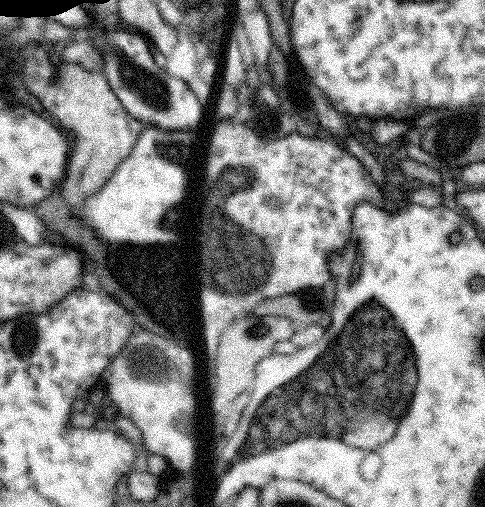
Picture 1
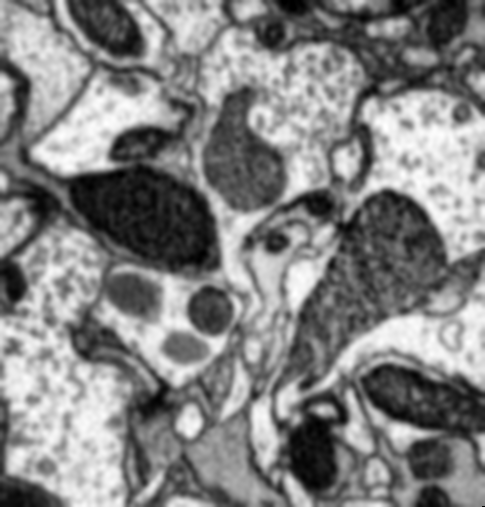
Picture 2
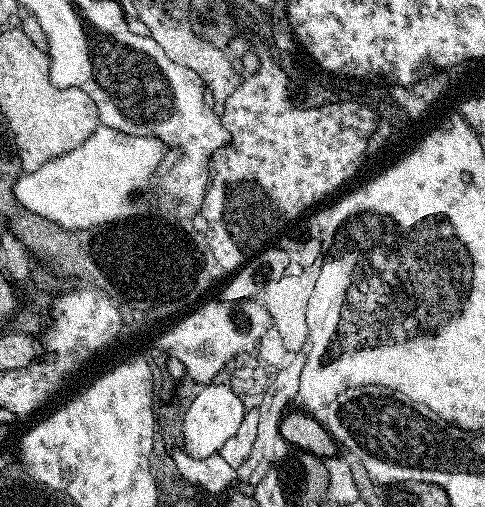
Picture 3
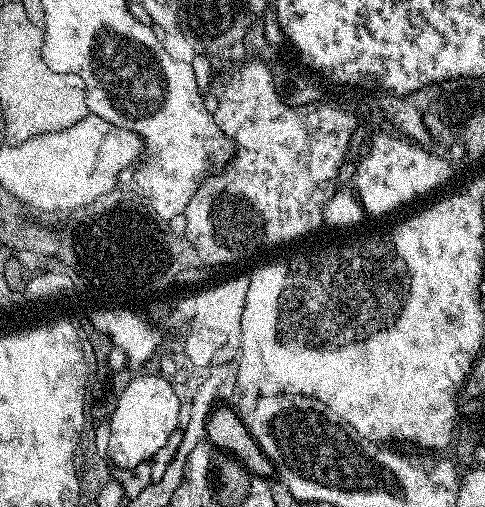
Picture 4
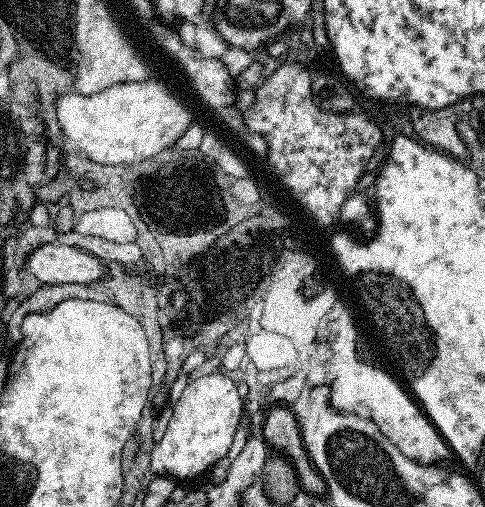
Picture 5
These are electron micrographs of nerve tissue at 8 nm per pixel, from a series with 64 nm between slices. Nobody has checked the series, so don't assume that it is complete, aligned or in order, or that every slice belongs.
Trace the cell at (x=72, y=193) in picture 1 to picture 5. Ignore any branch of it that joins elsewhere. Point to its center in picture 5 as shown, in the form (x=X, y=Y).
(x=114, y=52)

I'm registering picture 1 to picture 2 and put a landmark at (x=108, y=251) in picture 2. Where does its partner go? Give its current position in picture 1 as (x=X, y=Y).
(x=130, y=320)

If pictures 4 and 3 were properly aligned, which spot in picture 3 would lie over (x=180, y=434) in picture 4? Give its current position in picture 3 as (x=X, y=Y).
(x=253, y=428)

